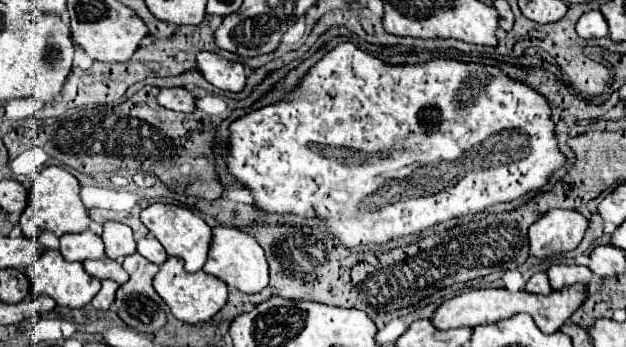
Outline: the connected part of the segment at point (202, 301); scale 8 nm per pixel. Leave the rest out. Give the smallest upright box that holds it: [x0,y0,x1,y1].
[153,257,227,323]

